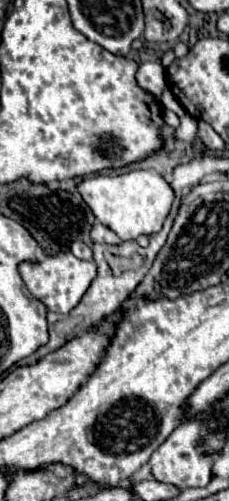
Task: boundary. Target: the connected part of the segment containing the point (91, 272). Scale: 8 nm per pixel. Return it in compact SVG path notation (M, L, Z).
M59 253L55 257L45 257L43 261L39 261L35 265L23 263L19 269L21 269L21 275L25 279L27 289L37 299L41 299L47 305L49 311L55 311L55 313L67 313L73 307L77 307L79 299L85 295L87 287L91 285L91 281L97 275L97 265L95 263L81 261L71 253Z

